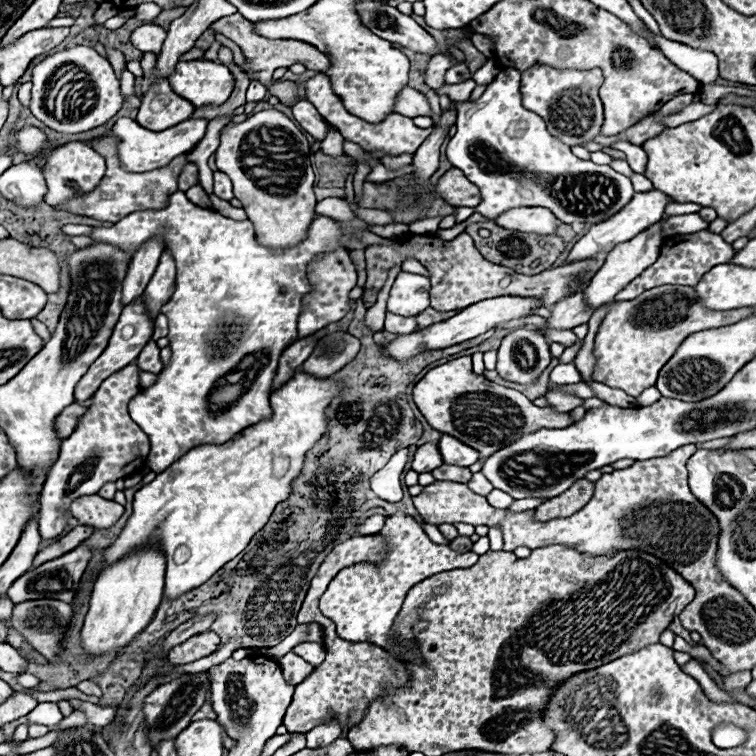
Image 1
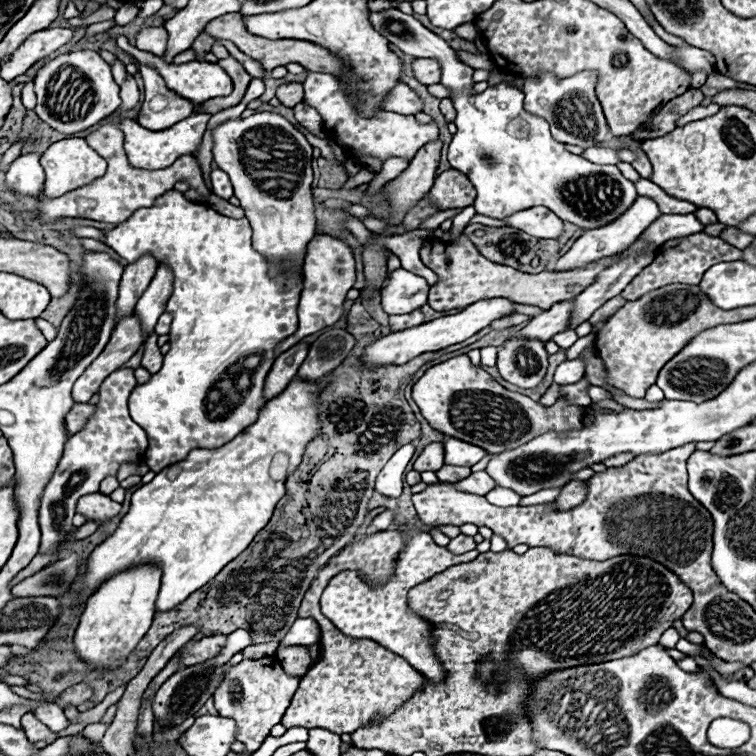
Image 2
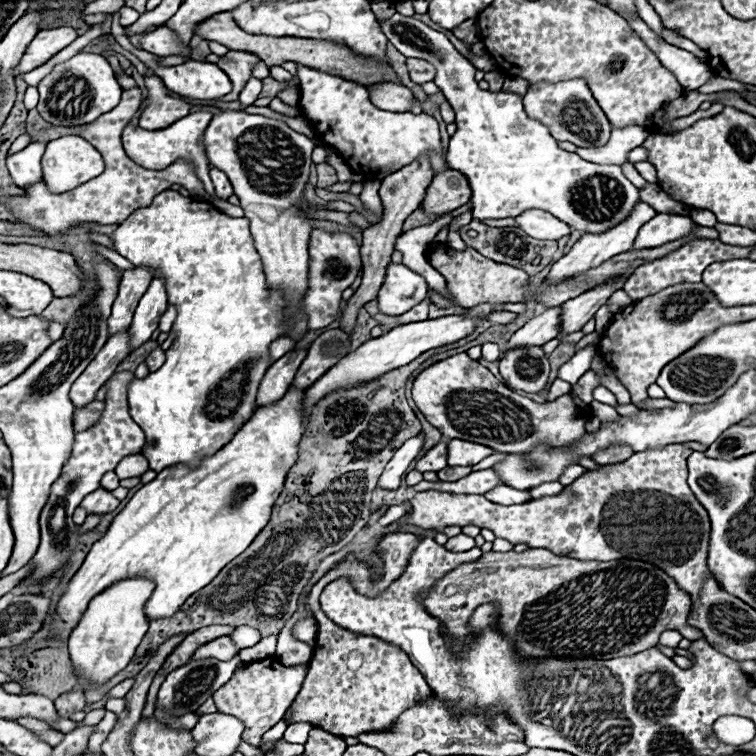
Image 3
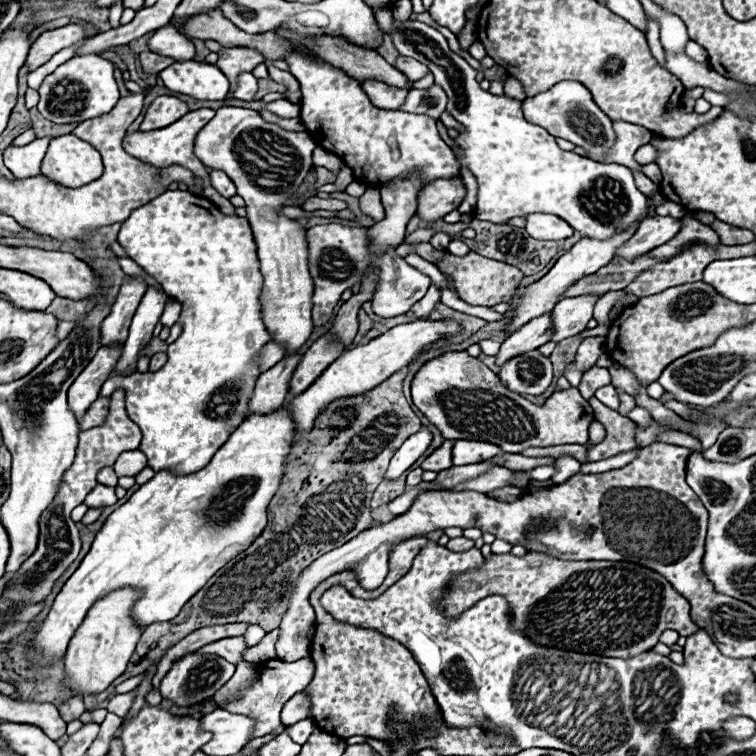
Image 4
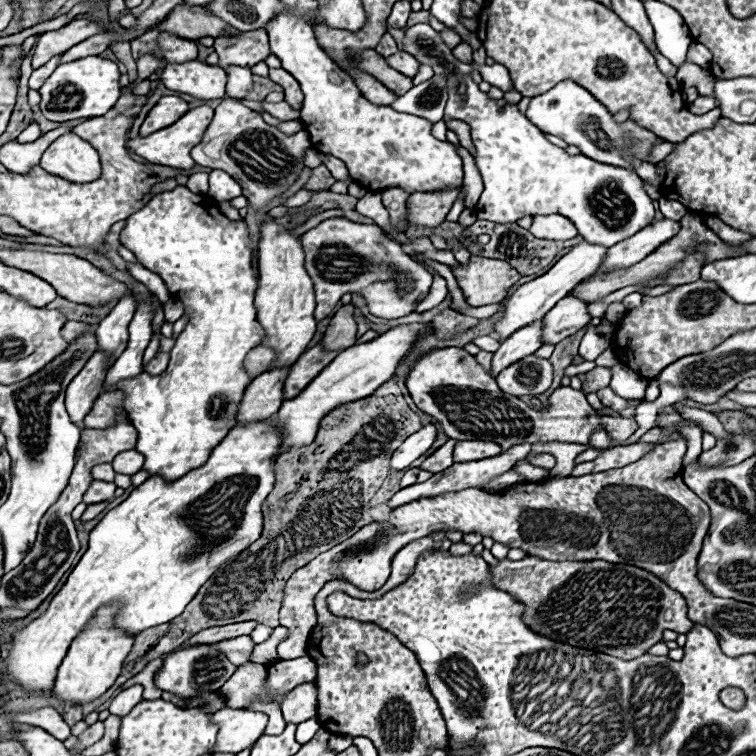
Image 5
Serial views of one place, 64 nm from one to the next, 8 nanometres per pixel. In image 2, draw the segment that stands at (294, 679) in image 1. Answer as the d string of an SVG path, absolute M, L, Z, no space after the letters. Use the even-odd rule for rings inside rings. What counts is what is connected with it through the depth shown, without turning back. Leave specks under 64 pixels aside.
M290 646L276 652L276 658L280 660L282 668L290 676L304 676L310 670L310 658L304 646Z

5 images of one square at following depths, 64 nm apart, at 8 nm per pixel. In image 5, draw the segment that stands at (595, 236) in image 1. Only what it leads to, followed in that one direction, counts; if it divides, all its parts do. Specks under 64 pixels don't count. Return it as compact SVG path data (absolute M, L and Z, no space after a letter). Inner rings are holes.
M580 242L576 244L568 254L564 254L544 276L532 280L532 282L526 282L524 286L520 286L506 302L504 302L504 318L496 324L496 334L500 338L508 338L512 332L532 324L534 320L540 320L546 316L548 310L552 310L552 306L564 298L580 280L592 276L592 272L596 272L602 264L604 264L604 258L608 254L608 248L606 246L600 246L600 244L588 244L588 242Z

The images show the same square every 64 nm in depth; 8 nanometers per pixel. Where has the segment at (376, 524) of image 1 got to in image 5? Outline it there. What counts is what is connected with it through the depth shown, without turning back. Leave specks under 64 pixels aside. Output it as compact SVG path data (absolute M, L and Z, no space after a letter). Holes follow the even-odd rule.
M482 460L452 464L450 468L434 474L426 482L402 488L400 492L396 492L392 496L392 500L388 500L388 506L392 510L396 510L398 506L410 504L412 500L436 496L440 492L458 492L458 490L466 490L466 488L478 488L480 484L500 476L502 472L506 472L510 468L512 466L504 466L504 464L482 464Z

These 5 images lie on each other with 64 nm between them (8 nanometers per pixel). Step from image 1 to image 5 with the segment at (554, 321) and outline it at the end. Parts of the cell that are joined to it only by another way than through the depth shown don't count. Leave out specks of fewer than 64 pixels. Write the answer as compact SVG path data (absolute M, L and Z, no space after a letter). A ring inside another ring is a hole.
M536 320L534 324L528 324L520 330L516 330L510 338L506 338L500 348L492 356L492 376L498 376L508 364L522 360L528 354L534 354L542 346L542 320Z

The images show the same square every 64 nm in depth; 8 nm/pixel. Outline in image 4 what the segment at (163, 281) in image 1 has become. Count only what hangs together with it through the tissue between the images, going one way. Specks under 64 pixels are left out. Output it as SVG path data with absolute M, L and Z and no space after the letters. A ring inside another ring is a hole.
M150 286L146 290L146 294L132 318L130 334L128 334L128 340L124 342L124 352L116 364L114 376L126 376L126 374L130 374L132 368L136 368L138 352L150 342L154 326L158 324L166 302L168 302L168 298L160 288Z

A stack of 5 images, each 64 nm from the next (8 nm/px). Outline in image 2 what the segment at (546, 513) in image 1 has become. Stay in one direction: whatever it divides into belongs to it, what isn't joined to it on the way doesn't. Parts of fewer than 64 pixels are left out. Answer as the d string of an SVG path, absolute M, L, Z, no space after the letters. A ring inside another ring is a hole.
M572 480L562 488L560 496L554 500L554 504L556 504L554 508L562 510L562 512L568 512L568 510L576 508L578 504L582 504L584 500L586 500L586 484L584 484L584 480Z

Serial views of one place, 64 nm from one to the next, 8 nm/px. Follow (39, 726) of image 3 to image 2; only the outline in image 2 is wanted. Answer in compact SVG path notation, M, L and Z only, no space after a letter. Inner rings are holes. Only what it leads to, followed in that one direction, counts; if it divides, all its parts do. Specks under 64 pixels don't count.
M32 712L22 716L21 725L29 741L37 742L45 740L45 725L38 721Z

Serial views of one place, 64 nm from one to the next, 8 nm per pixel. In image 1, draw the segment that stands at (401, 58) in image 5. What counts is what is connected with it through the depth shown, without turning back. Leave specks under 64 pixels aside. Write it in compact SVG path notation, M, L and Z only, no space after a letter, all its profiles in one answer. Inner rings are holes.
M436 54L432 56L430 64L426 66L424 70L424 76L426 76L426 84L434 90L442 88L446 82L444 82L444 76L446 76L446 70L452 68L452 58L446 56L446 54Z

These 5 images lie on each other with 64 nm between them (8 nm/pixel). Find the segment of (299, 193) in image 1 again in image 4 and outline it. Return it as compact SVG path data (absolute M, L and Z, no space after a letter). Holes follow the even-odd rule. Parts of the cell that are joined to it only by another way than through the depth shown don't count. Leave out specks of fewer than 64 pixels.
M218 108L216 116L196 136L194 152L208 166L226 172L236 184L238 196L246 202L248 220L258 246L260 270L264 276L262 310L264 324L274 334L274 342L286 346L286 354L296 352L312 334L312 278L308 272L306 226L280 214L284 202L300 188L312 168L316 140L308 132L290 132L266 122L258 112L244 108Z

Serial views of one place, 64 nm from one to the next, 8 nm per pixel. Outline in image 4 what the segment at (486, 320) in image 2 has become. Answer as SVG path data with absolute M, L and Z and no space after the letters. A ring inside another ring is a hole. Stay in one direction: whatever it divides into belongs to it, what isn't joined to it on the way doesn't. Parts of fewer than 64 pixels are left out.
M414 320L408 324L398 324L394 328L390 328L388 332L380 334L378 338L370 340L368 344L360 344L348 352L344 352L344 356L340 356L336 362L330 364L330 368L326 368L312 384L312 388L306 388L300 396L296 396L290 404L288 410L296 422L296 432L298 436L304 432L310 432L316 416L320 414L320 410L324 408L324 404L330 404L332 400L340 398L340 396L354 396L360 392L368 392L368 388L374 388L376 384L384 382L388 376L392 376L392 372L408 366L424 348L432 346L434 342L442 340L442 338L450 338L462 332L462 326L452 320Z

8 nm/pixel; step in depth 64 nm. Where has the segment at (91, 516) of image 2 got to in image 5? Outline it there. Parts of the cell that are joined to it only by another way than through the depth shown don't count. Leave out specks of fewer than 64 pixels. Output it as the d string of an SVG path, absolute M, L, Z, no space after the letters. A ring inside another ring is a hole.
M94 480L88 492L84 494L86 504L100 504L100 502L110 502L114 500L114 490L116 484L104 484L102 480Z

